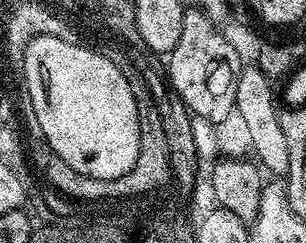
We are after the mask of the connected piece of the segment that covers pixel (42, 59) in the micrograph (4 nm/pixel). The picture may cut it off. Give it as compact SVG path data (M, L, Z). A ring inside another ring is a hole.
M36 36L27 42L23 52L22 74L26 78L26 89L32 98L36 120L44 138L50 143L50 152L64 161L66 167L76 170L81 176L112 182L136 166L136 158L140 154L140 122L136 99L124 75L112 62L91 49L61 41L58 37Z

